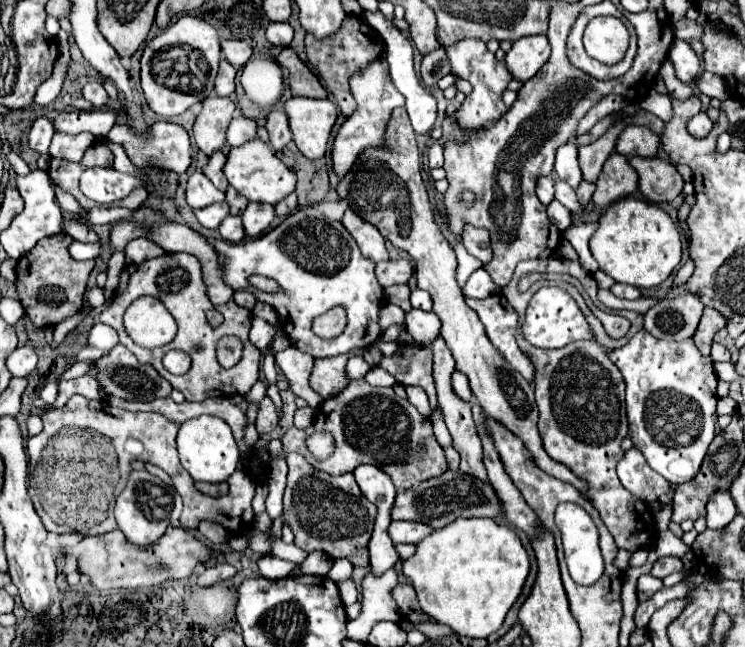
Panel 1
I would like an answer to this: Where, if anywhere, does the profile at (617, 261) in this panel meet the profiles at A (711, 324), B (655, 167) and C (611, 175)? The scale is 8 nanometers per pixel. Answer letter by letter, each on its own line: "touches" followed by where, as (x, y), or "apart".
A: apart
B: touches (651, 201)
C: touches (615, 201)

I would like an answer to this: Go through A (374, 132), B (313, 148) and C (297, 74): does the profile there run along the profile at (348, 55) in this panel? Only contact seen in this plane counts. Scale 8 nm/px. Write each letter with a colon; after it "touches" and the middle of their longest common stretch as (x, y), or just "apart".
A: touches (350, 87)
B: touches (336, 104)
C: touches (320, 81)

